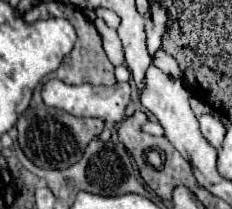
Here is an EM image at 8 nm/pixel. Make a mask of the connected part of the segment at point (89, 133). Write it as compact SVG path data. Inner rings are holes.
M35 89L33 99L23 115L19 115L17 131L19 131L19 147L37 167L43 169L63 169L77 163L87 147L87 143L103 131L103 121L95 117L73 117L65 111L47 107L41 101L41 89Z

